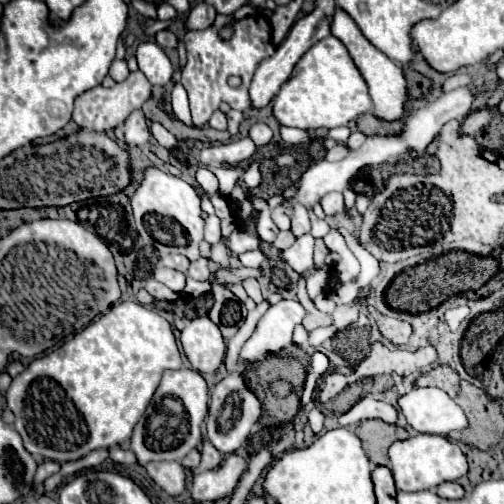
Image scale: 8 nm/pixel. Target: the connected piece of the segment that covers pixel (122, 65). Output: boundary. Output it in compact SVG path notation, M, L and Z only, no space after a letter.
M115 59L109 69L109 75L116 81L121 82L126 79L130 71L125 60Z

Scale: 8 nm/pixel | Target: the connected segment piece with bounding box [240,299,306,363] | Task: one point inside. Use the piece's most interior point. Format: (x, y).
(274, 332)

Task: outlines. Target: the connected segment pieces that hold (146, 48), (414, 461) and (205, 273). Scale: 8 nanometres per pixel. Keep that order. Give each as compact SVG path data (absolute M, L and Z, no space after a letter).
M140 43L136 49L136 59L140 71L148 77L152 85L166 85L172 81L174 65L168 55L156 43Z
M416 435L390 445L390 469L400 491L432 491L446 481L458 481L468 473L468 461L462 449L442 435Z
M200 257L198 261L194 261L194 263L190 265L190 269L188 269L188 275L190 275L192 279L196 279L196 281L206 281L206 279L210 277L210 269L208 269L208 259Z

